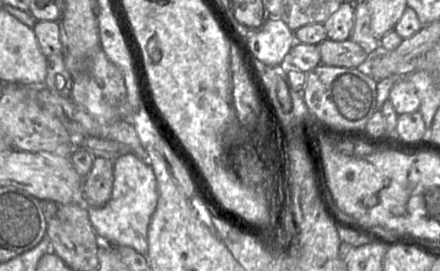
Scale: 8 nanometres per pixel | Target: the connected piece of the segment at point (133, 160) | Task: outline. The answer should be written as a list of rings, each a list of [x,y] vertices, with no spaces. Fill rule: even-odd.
[[[128,153],[113,161],[113,186],[109,201],[101,207],[88,206],[90,223],[103,242],[112,246],[128,246],[138,253],[146,255],[148,252],[148,227],[155,212],[158,201],[158,186],[152,166],[138,158],[134,153]]]

